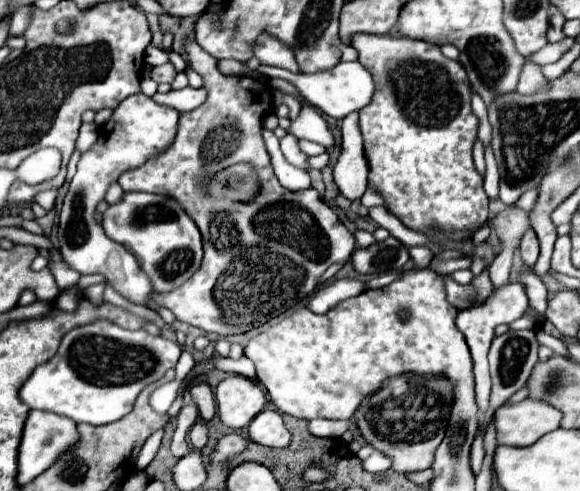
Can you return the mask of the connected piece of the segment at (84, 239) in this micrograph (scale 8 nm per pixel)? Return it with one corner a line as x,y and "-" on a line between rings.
139,93
131,95
119,103
113,111
109,123
99,129
97,143
81,155
77,163
77,173
69,185
69,191
63,201
61,223
59,223
59,247
63,259
81,275
101,273
115,291
127,297
133,303
139,303
139,297
151,297
153,287
145,271
141,271
133,253
129,253
119,243
111,241
99,221
95,219
95,207
105,197
107,187
119,179
127,169
143,165
151,155
165,151
175,139
177,133
177,113
171,107
155,103
151,97

